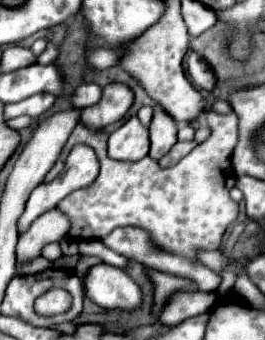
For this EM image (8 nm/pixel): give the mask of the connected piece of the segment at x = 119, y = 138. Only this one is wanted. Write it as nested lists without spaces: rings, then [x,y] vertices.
[[[130,117],[108,137],[108,157],[116,161],[140,161],[148,155],[148,147],[148,129],[138,117]]]

